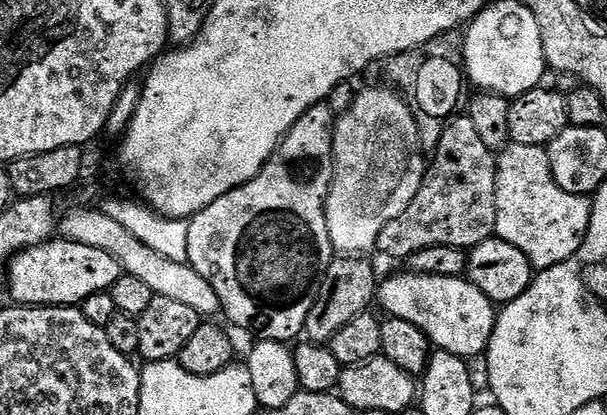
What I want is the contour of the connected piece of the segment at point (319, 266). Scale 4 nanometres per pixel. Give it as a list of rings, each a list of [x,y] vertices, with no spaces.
[[[326,102],[306,110],[253,180],[241,188],[230,190],[230,194],[222,194],[218,202],[191,217],[188,263],[202,274],[202,278],[206,278],[206,282],[210,282],[210,286],[214,286],[223,315],[228,315],[227,323],[233,329],[253,332],[253,337],[261,340],[281,342],[295,341],[295,336],[303,333],[304,323],[318,298],[326,270],[334,259],[326,206],[334,175],[332,151],[337,119]]]

